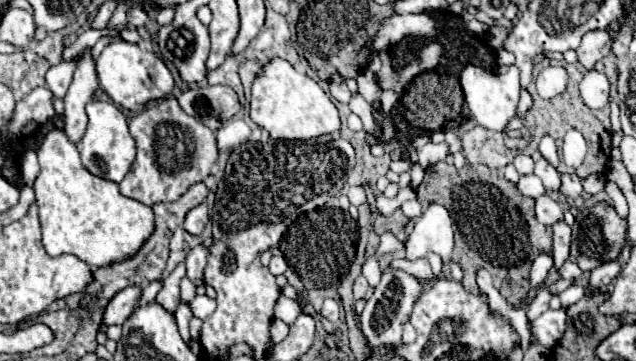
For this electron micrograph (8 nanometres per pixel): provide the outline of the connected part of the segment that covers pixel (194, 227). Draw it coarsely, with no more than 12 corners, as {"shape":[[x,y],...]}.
{"shape":[[206,205],[188,211],[184,229],[200,235],[208,223]]}

